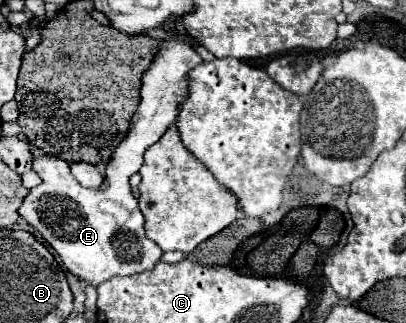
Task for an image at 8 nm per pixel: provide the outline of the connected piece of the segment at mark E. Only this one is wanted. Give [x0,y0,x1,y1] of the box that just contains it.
[17,40,201,286]

